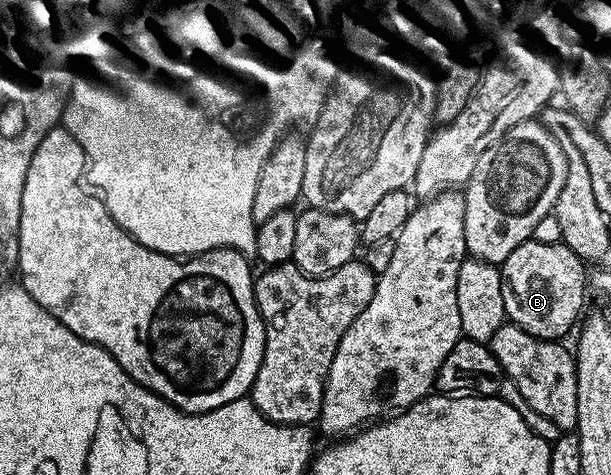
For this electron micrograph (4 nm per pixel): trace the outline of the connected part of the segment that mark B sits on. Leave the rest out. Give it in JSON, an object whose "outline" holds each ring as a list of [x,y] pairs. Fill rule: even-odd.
{"outline":[[[526,240],[505,258],[501,271],[505,310],[510,323],[521,326],[521,330],[537,338],[556,342],[562,341],[563,335],[580,323],[584,315],[583,295],[589,292],[589,272],[585,261],[568,244]]]}

